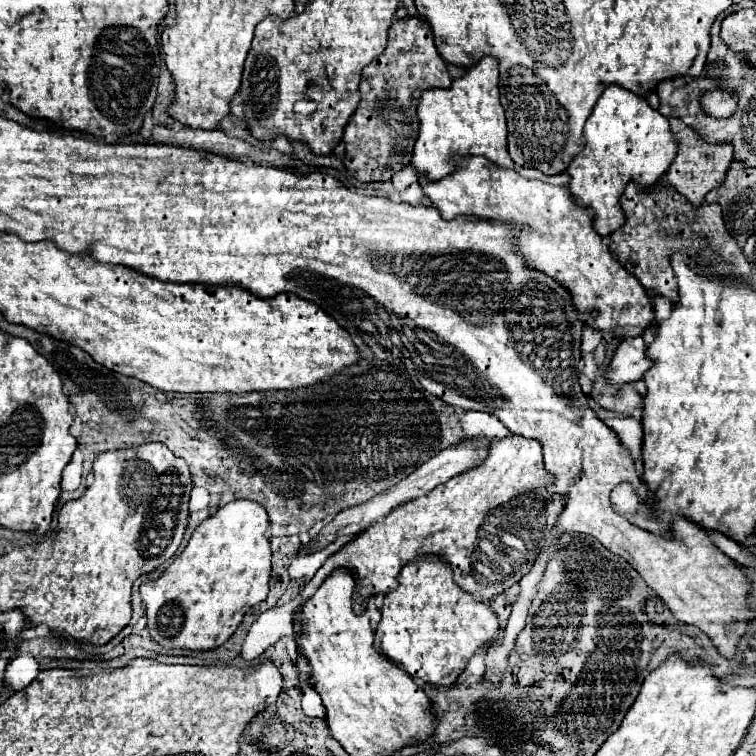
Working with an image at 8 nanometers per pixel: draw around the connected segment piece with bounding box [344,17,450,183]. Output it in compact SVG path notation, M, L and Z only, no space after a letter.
M418 17L392 21L384 53L372 59L362 71L362 97L344 131L344 163L358 181L388 181L398 169L410 163L418 135L416 103L420 89L426 87L450 87L450 75L444 59L438 55L430 25Z

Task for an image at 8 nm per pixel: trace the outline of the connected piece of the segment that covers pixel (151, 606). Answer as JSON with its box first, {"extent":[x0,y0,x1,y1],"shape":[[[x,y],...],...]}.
{"extent":[140,499,272,651],"shape":[[[236,499],[218,507],[214,515],[204,519],[192,533],[186,549],[164,569],[164,573],[154,581],[144,581],[140,585],[142,601],[148,615],[148,631],[154,641],[166,649],[190,649],[206,651],[220,647],[242,623],[244,613],[266,599],[270,581],[270,557],[272,545],[266,535],[268,513],[266,509],[248,499]]]}

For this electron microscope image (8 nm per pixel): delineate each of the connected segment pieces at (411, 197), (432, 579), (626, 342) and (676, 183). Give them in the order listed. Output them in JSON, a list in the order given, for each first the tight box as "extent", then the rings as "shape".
[{"extent":[400,183,424,205],"shape":[[[418,183],[410,185],[410,187],[400,195],[400,199],[402,199],[402,201],[412,203],[412,205],[418,205],[418,203],[422,201],[422,197],[424,197],[424,193],[422,193],[422,187],[420,187]]]},{"extent":[376,555,498,685],"shape":[[[420,555],[418,559],[406,563],[406,567],[400,571],[398,581],[400,587],[386,595],[384,605],[380,609],[382,621],[376,629],[376,645],[382,655],[386,655],[392,663],[396,663],[400,669],[404,669],[410,677],[422,683],[452,685],[458,675],[464,671],[468,659],[474,655],[474,651],[484,645],[498,639],[498,617],[490,603],[478,601],[472,593],[466,593],[458,587],[458,583],[452,577],[452,565],[444,557],[436,555]]]},{"extent":[606,337,652,387],"shape":[[[642,337],[622,339],[612,357],[610,373],[606,377],[614,387],[620,387],[622,383],[642,379],[642,375],[650,369],[650,365],[652,361],[646,355],[646,343]]]},{"extent":[666,117,732,205],"shape":[[[676,117],[670,119],[670,127],[676,133],[678,153],[666,173],[668,185],[676,187],[676,191],[680,191],[688,201],[700,205],[704,195],[724,181],[724,175],[726,175],[728,165],[732,161],[732,143],[710,145],[700,135],[696,135],[696,131],[692,127],[688,127],[682,119],[676,119]]]}]

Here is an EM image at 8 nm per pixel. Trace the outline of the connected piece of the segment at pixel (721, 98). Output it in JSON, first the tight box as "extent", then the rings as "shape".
{"extent":[702,91,736,117],"shape":[[[710,91],[710,93],[704,93],[702,105],[708,113],[712,111],[712,115],[716,117],[730,117],[734,113],[736,99],[724,91]]]}

